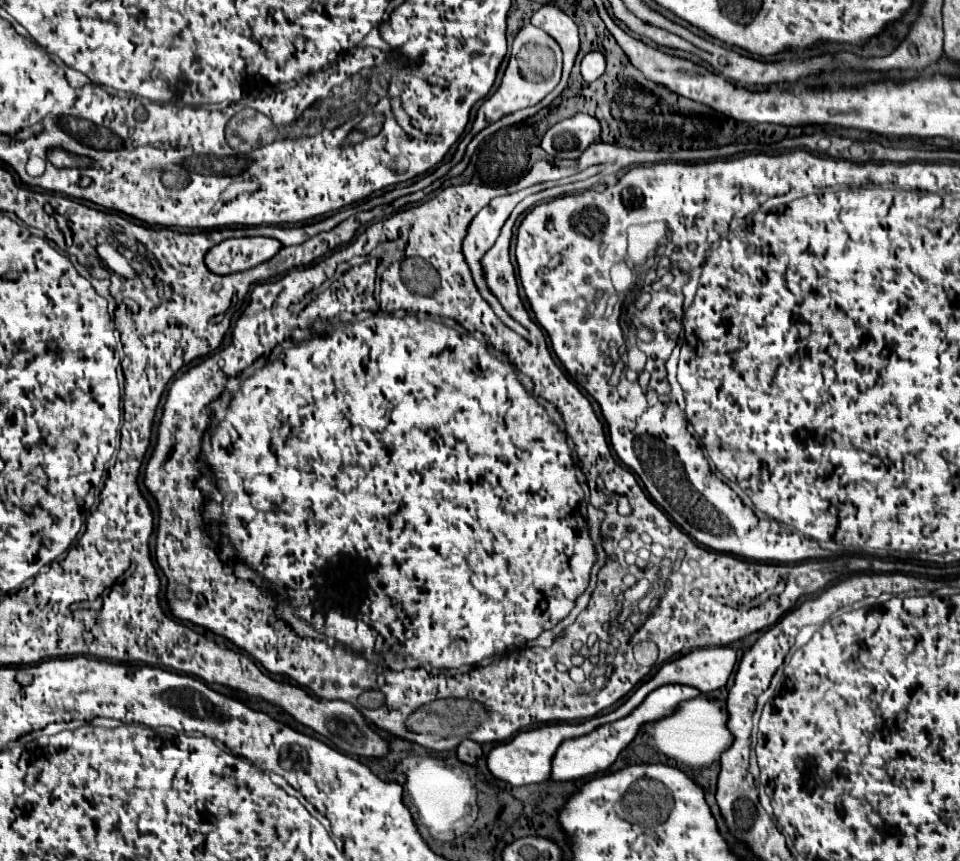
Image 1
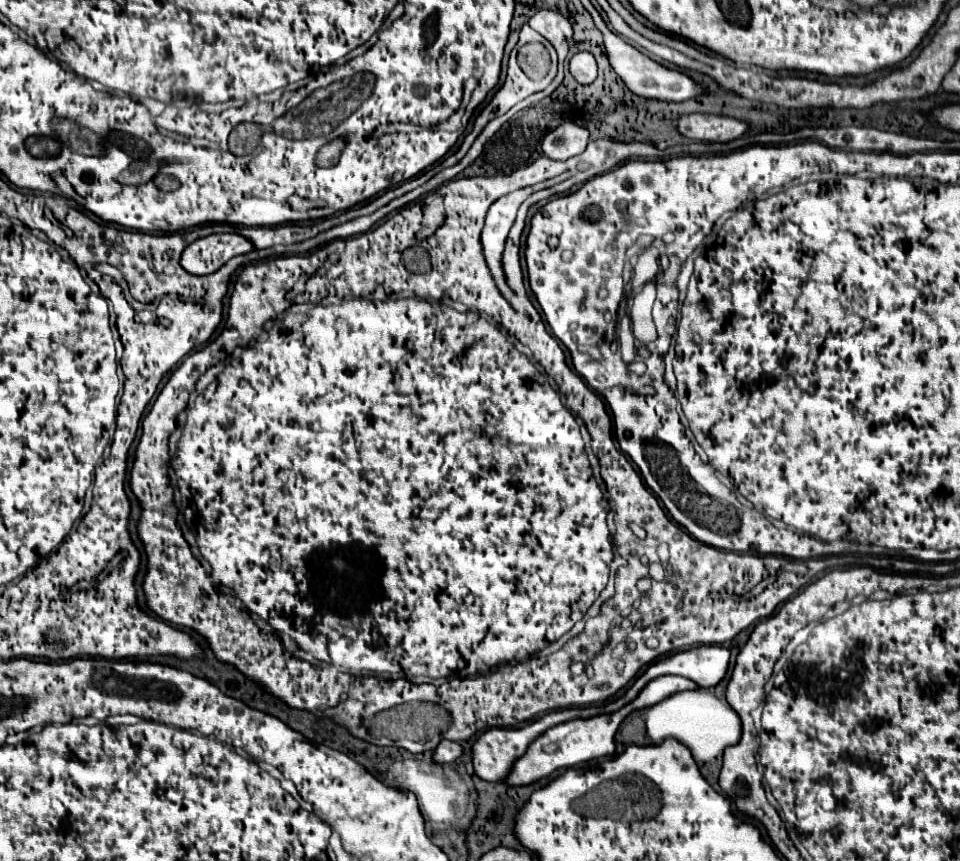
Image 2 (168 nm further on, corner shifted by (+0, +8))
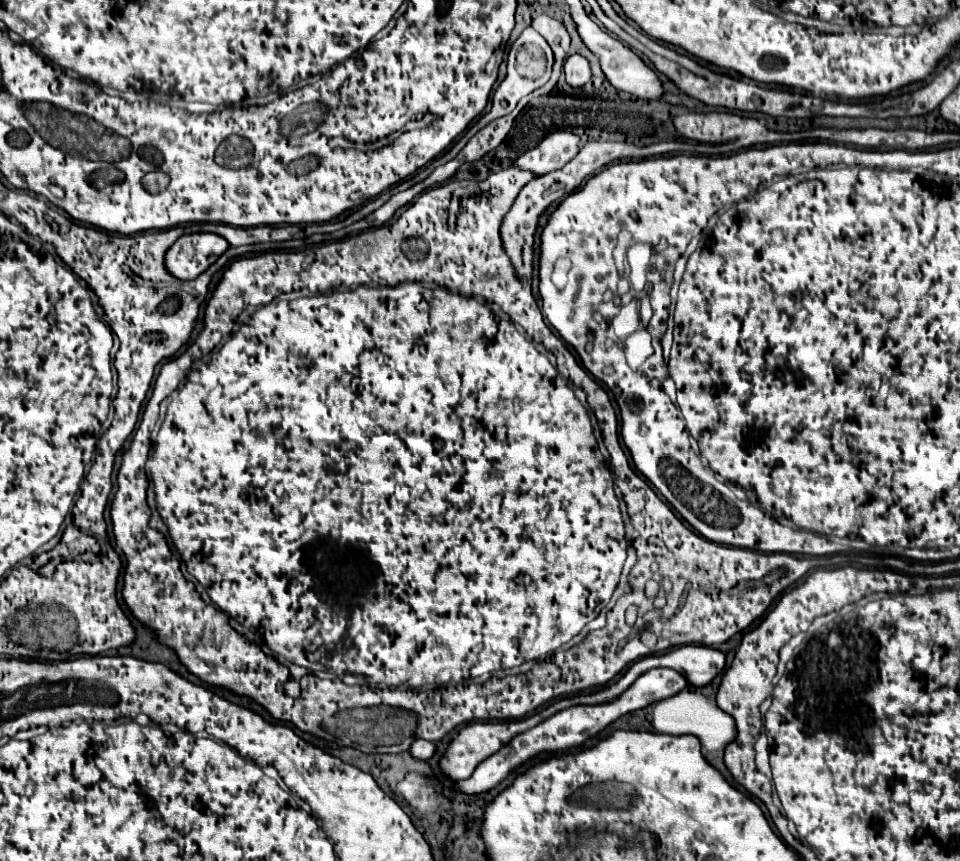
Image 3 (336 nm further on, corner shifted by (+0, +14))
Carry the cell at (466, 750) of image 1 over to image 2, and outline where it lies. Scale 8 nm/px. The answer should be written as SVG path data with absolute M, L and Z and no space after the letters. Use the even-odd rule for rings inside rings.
M442 740L434 752L434 760L444 764L444 762L456 762L462 756L462 746L460 742L452 742L452 740Z

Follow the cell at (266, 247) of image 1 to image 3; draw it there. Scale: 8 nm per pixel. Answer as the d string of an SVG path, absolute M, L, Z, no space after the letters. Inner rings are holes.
M186 234L168 248L164 266L178 280L194 280L226 250L228 242L218 234Z

